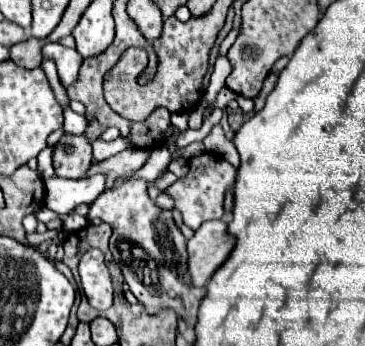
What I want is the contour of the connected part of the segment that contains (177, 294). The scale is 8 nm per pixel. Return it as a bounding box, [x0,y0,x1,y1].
[90,179,206,327]

